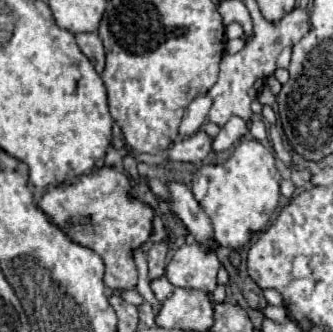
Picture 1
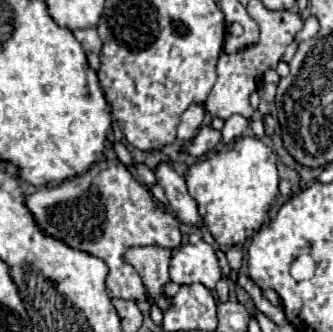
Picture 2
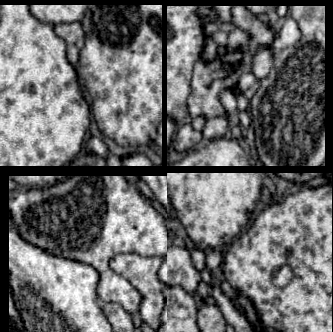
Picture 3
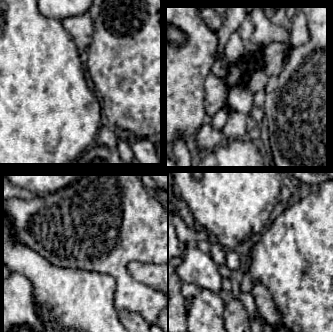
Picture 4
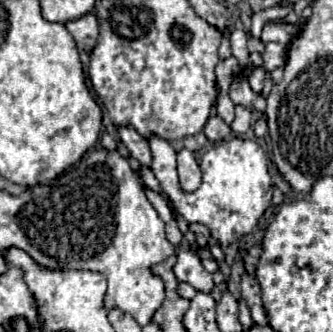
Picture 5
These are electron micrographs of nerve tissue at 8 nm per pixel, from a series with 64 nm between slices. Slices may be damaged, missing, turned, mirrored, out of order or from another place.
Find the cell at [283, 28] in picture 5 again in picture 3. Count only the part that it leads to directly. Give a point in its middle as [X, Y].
[237, 38]

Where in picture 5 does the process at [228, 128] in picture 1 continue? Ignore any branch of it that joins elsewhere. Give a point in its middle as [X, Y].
[241, 124]

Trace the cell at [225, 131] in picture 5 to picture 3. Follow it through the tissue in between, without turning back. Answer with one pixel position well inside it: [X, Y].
[187, 139]

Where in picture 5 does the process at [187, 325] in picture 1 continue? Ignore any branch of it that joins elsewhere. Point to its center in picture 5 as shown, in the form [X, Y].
[200, 320]

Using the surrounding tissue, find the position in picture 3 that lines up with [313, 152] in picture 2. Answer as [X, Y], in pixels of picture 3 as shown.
[289, 159]

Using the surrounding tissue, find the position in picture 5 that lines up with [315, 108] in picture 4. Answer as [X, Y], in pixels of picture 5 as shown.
[318, 109]

